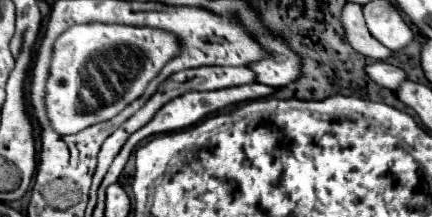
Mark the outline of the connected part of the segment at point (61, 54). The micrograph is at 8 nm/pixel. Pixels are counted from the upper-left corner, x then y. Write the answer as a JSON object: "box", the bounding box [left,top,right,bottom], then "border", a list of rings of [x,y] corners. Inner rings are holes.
{"box":[47,24,181,134],"border":[[[79,24],[69,30],[65,30],[53,48],[53,64],[51,64],[51,76],[47,80],[47,114],[51,120],[51,126],[59,134],[77,134],[87,126],[93,126],[97,122],[105,122],[119,114],[129,102],[137,100],[143,96],[147,84],[161,72],[161,68],[181,52],[179,40],[175,40],[171,32],[157,30],[157,28],[147,28],[147,26],[121,26],[121,24]],[[111,52],[113,56],[121,58],[127,62],[127,74],[119,82],[109,82],[113,100],[105,100],[97,110],[91,110],[89,106],[83,104],[79,90],[83,86],[83,68],[95,54],[105,54]]]}

